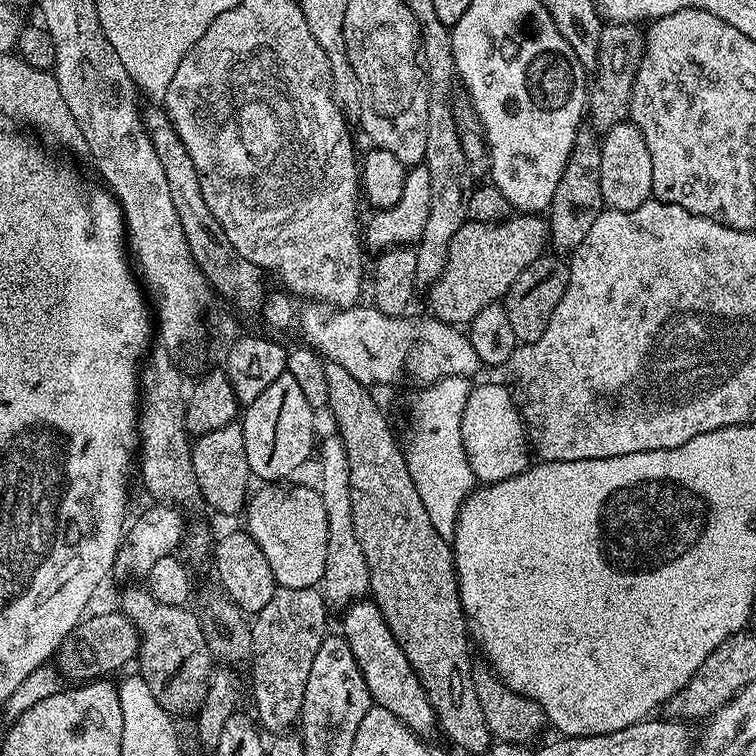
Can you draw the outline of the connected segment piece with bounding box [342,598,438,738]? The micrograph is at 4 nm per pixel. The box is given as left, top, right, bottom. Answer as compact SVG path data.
M361 598L343 609L342 616L343 638L350 646L350 654L354 654L354 662L358 662L358 670L362 670L362 678L366 678L366 690L370 690L373 705L382 710L390 710L394 718L402 721L418 737L429 738L428 736L437 734L434 706L431 705L418 674L411 668L406 654L402 654L402 646L394 642L394 634L390 634L390 626L386 626L382 610L378 610L371 598Z

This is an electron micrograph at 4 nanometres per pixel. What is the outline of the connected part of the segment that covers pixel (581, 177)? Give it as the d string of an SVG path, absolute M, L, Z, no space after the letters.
M581 126L574 138L574 146L570 150L570 158L566 158L566 170L562 170L562 178L558 178L558 186L554 189L552 205L548 207L546 219L550 231L550 244L557 253L571 254L586 238L590 226L598 219L598 214L606 211L602 198L602 150L601 137L595 128Z

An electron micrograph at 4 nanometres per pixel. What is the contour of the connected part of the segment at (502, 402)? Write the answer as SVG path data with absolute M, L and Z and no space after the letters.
M476 384L466 410L462 410L462 444L470 470L481 485L493 484L522 474L530 467L530 445L524 420L512 399L512 393L500 384Z

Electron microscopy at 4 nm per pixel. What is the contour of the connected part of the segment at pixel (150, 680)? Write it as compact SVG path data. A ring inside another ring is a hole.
M141 585L126 589L118 606L139 630L138 672L144 677L146 685L150 686L154 698L168 713L195 713L206 698L214 671L214 657L202 632L199 616L189 607L158 602L147 587Z

